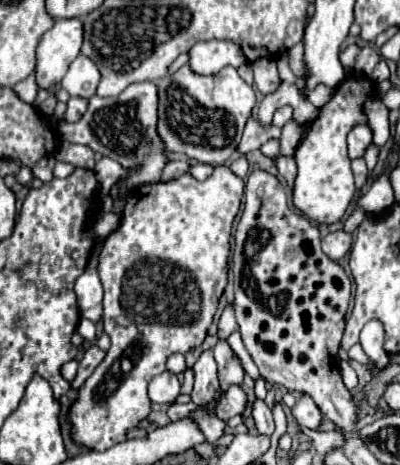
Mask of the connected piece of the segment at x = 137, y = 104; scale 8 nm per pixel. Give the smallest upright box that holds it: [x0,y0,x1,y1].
[61,82,169,198]

